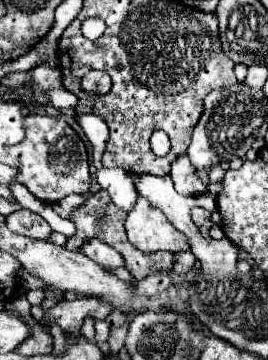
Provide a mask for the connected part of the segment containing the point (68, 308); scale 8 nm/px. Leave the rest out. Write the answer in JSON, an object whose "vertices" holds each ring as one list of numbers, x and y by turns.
{"vertices":[[82,298,82,300,60,300,54,308,44,312,44,324,58,324,68,334,78,334,84,318,94,320,106,320,110,314,110,306,102,306,102,302,94,298]]}

